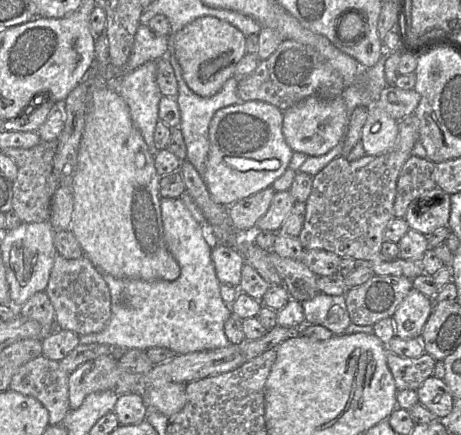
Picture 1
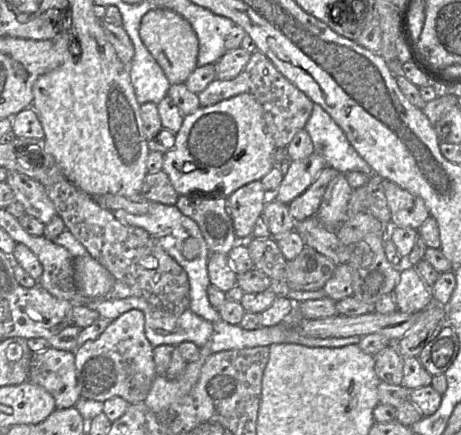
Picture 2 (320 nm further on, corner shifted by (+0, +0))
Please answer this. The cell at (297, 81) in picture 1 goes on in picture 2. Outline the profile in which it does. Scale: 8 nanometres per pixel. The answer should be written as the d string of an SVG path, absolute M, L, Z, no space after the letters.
M254 51L244 69L232 80L212 81L198 94L200 107L214 105L239 94L253 95L263 109L267 128L277 149L285 149L297 132L305 129L314 102L286 79L261 51Z

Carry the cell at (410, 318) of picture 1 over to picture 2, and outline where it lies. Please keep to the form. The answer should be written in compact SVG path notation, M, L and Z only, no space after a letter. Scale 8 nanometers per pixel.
M414 267L400 273L400 281L393 291L397 310L403 313L420 313L433 303L430 288Z

